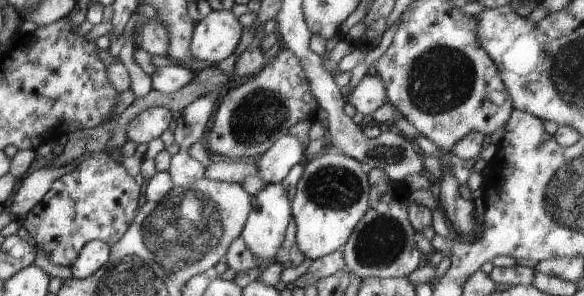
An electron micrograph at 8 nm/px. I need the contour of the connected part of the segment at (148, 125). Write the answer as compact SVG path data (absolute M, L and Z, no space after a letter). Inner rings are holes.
M153 107L142 110L137 114L129 126L127 126L127 141L135 144L148 144L151 140L159 138L169 125L173 124L177 114L170 111L167 107Z

